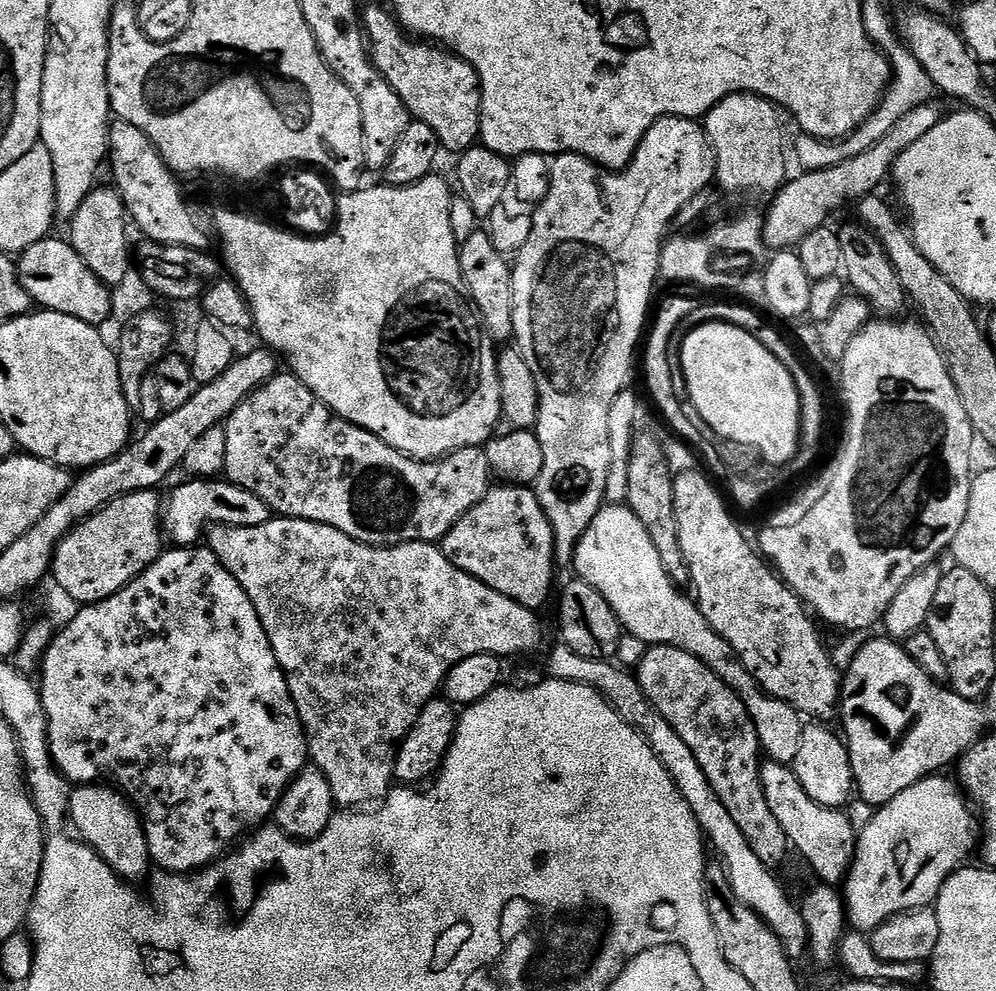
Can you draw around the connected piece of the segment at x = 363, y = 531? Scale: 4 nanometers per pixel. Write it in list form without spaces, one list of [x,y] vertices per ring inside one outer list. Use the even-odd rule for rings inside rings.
[[[277,374],[250,393],[228,417],[224,433],[226,466],[223,475],[229,484],[242,486],[242,490],[250,490],[250,494],[262,498],[277,517],[334,526],[334,530],[342,530],[342,534],[350,534],[350,538],[363,544],[375,544],[378,548],[419,540],[424,544],[443,541],[454,522],[482,502],[494,480],[483,447],[458,450],[438,460],[413,460],[330,411],[291,374]]]

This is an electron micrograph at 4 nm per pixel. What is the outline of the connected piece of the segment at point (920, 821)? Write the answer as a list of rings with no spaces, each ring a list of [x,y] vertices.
[[[933,774],[910,786],[910,790],[902,790],[902,794],[898,794],[898,798],[889,804],[879,805],[878,810],[873,811],[876,813],[872,821],[864,829],[859,829],[856,856],[852,859],[842,888],[842,896],[846,901],[846,920],[855,931],[870,934],[894,914],[935,905],[936,896],[945,882],[967,861],[964,859],[971,852],[973,855],[977,851],[977,813],[959,783],[955,779],[947,780],[946,777],[944,774]]]

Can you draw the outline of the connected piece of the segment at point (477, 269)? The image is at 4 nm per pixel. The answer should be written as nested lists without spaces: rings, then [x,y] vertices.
[[[477,230],[474,234],[470,234],[470,238],[466,238],[466,242],[459,245],[459,250],[462,278],[478,306],[480,317],[484,320],[484,329],[497,345],[507,345],[513,339],[514,330],[513,265],[504,254],[494,248],[494,243],[484,230]]]

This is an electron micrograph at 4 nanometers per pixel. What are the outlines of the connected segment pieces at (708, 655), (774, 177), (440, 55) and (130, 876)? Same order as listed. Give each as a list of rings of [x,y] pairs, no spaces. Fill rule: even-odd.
[[[608,504],[601,507],[599,514],[590,522],[586,534],[582,534],[580,544],[576,547],[574,561],[575,575],[585,580],[614,610],[620,620],[620,627],[636,640],[641,640],[644,646],[665,644],[686,650],[694,654],[746,706],[750,718],[754,722],[754,730],[758,734],[761,751],[767,759],[776,764],[793,765],[797,758],[798,747],[806,727],[801,713],[791,708],[786,702],[774,700],[758,686],[758,682],[742,666],[738,654],[706,622],[699,606],[691,595],[683,596],[681,589],[666,574],[666,566],[662,566],[662,558],[658,558],[658,549],[650,542],[650,534],[646,534],[646,526],[638,522],[638,514],[631,512],[624,504]]]
[[[740,93],[730,95],[711,109],[704,118],[704,129],[716,154],[717,185],[728,192],[746,192],[754,188],[758,194],[775,195],[787,181],[786,156],[784,154],[784,132],[777,107],[760,96]]]
[[[365,7],[362,23],[364,35],[368,37],[372,65],[379,70],[382,78],[386,78],[386,82],[390,82],[390,86],[394,86],[409,117],[417,124],[430,126],[430,130],[438,134],[438,142],[445,153],[459,154],[477,147],[482,94],[474,66],[435,43],[417,42],[400,27],[400,21],[387,7]]]
[[[103,783],[77,787],[68,800],[67,819],[71,827],[72,824],[76,827],[75,835],[91,846],[123,880],[137,882],[144,875],[149,875],[148,868],[151,869],[153,863],[144,822],[123,792]]]

